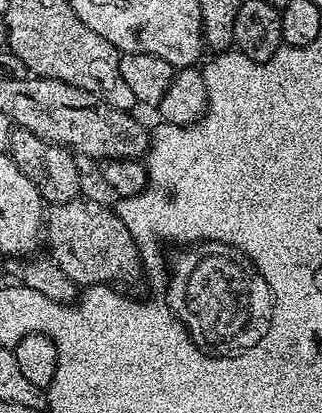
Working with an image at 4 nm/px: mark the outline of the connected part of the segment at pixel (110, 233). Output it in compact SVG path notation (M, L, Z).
M78 197L67 201L66 203L55 203L48 208L45 222L43 224L43 243L47 248L49 246L48 254L56 261L57 264L63 269L63 273L67 273L67 277L71 277L71 281L75 281L78 288L84 289L87 287L103 287L106 285L125 285L121 283L133 283L141 275L141 267L143 268L143 260L141 257L141 249L131 237L131 233L127 229L127 225L123 225L123 221L117 216L116 210L112 206L106 205L99 199L86 199Z

